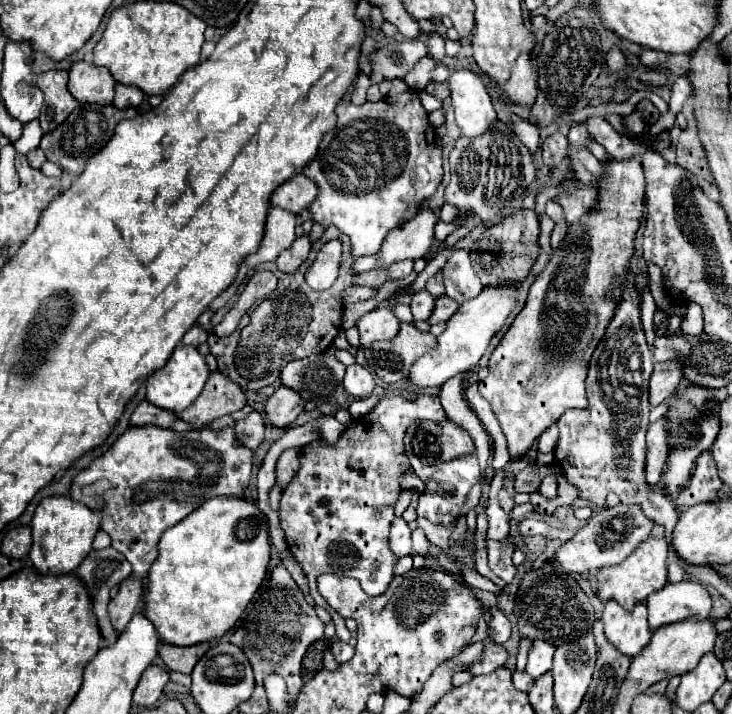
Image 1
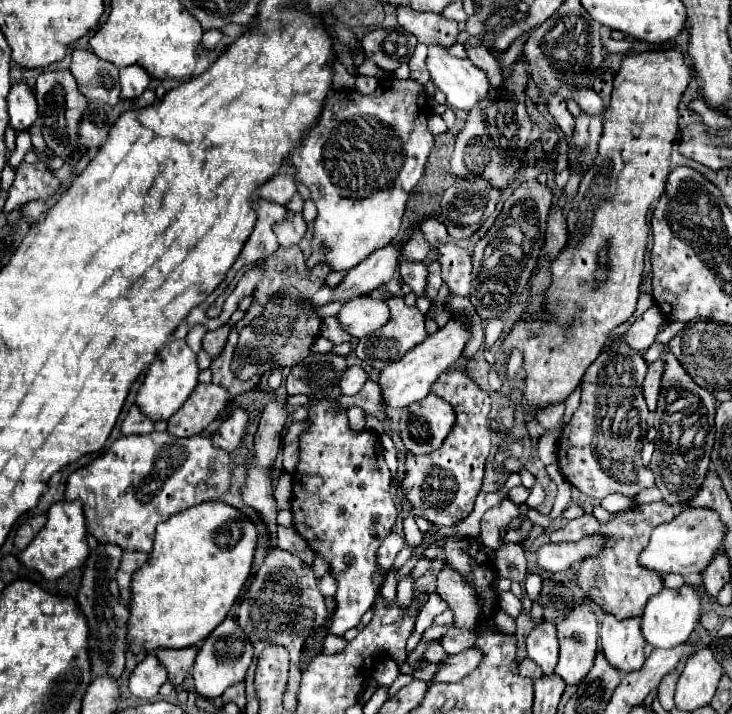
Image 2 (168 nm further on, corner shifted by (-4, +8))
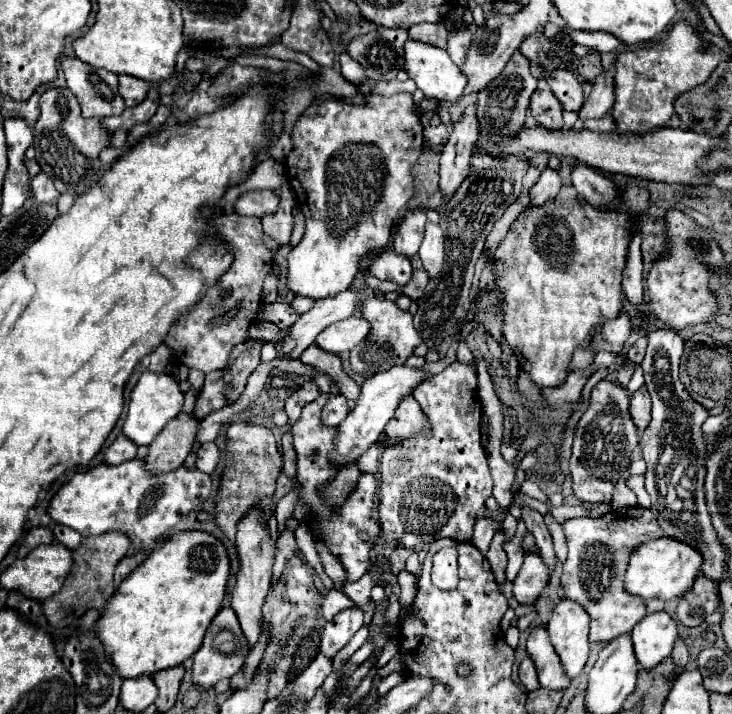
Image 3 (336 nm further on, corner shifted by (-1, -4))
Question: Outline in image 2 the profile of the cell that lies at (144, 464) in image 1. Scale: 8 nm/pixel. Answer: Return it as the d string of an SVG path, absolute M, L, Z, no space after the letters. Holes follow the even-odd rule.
M151 432L145 436L121 436L111 444L111 448L95 458L85 468L73 472L65 486L65 500L79 500L83 504L85 526L99 540L99 544L117 544L125 552L145 552L153 550L155 526L165 522L173 514L179 514L191 506L211 502L223 496L231 480L231 458L225 450L211 444L211 438L203 434L191 438L169 438L167 432Z

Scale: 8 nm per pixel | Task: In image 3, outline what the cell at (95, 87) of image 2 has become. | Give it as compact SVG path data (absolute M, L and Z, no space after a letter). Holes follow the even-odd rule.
M64 58L62 70L66 74L66 86L78 98L86 118L120 116L120 112L126 108L118 92L116 74L104 68L94 68L78 58Z

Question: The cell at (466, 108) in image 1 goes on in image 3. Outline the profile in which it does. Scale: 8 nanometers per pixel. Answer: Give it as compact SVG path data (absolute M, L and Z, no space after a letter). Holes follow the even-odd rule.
M408 40L404 44L404 70L410 74L410 78L416 82L416 86L424 92L426 98L436 98L440 102L450 102L450 104L456 104L462 96L464 96L464 90L466 90L466 84L468 84L468 78L460 72L460 68L450 60L448 52L442 50L442 48L436 48L436 46L430 46L430 44L422 44L422 42L414 42L414 40Z

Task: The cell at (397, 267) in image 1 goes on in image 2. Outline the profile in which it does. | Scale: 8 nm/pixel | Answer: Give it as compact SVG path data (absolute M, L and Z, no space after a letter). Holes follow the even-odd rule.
M413 230L413 234L409 236L409 240L403 244L403 250L401 252L409 260L423 260L429 254L429 250L431 248L429 248L423 232L421 230Z

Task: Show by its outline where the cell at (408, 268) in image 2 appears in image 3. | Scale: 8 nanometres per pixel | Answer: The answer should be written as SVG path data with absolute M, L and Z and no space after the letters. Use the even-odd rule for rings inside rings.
M386 248L370 264L370 274L380 280L392 280L398 286L406 286L412 280L412 266L406 256L400 256L392 248Z

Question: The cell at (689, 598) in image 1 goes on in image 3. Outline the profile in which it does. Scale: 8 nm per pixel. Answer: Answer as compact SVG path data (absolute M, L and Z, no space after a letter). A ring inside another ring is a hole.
M666 612L648 614L632 630L634 652L642 668L654 668L658 662L672 654L678 640L678 624Z

